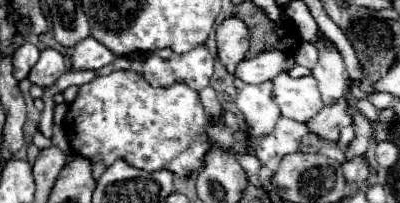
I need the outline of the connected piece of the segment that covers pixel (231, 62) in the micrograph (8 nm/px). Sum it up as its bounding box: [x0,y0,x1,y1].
[217,18,249,74]

